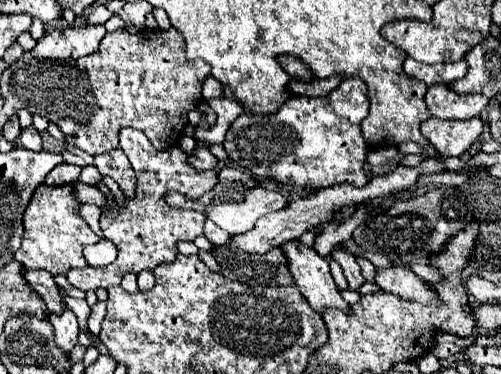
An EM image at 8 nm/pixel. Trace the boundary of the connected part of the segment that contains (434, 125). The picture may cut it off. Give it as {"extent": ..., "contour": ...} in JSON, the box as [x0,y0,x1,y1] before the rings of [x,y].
{"extent":[421,116,483,156],"contour":[[[431,116],[421,124],[421,132],[441,156],[461,156],[483,132],[483,120],[439,120]]]}

